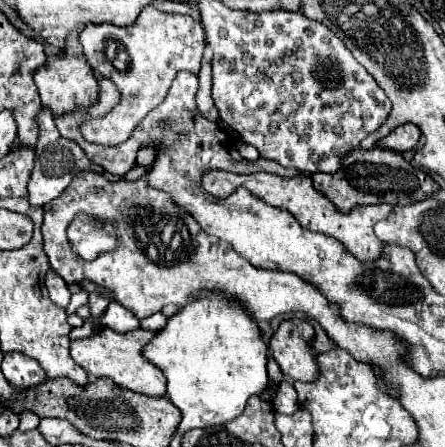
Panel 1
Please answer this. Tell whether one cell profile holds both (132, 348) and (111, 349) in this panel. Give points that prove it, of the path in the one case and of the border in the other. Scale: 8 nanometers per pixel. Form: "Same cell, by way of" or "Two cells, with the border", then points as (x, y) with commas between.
Same cell, by way of (111, 345)

